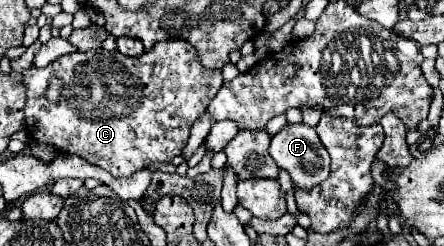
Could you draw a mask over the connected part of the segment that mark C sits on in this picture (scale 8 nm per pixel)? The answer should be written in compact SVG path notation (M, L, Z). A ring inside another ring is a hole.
M167 40L167 42L155 44L151 48L151 52L143 52L143 56L137 56L137 58L129 58L129 56L123 56L119 50L105 50L105 48L99 48L95 52L73 52L73 54L67 54L67 56L61 56L61 58L53 60L45 68L35 68L33 66L31 70L23 72L23 84L27 86L27 104L25 104L27 132L29 132L29 136L35 142L49 144L49 146L53 146L53 148L57 148L61 152L81 156L83 160L87 160L87 162L91 162L91 164L107 170L115 178L127 178L127 176L135 174L137 170L147 168L151 162L171 162L175 156L179 156L183 152L193 122L205 112L205 108L211 102L211 98L223 86L223 76L221 76L221 70L211 70L211 68L205 68L203 64L199 64L199 54L195 52L195 48L189 42L185 42L185 40ZM51 78L63 80L63 96L59 96L57 104L53 104L53 102L47 100L47 88L49 88L49 80Z

